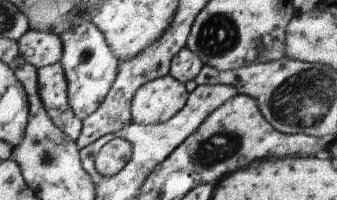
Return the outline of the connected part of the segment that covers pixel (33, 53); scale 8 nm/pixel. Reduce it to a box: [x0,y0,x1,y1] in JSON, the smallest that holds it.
[18,29,62,69]

